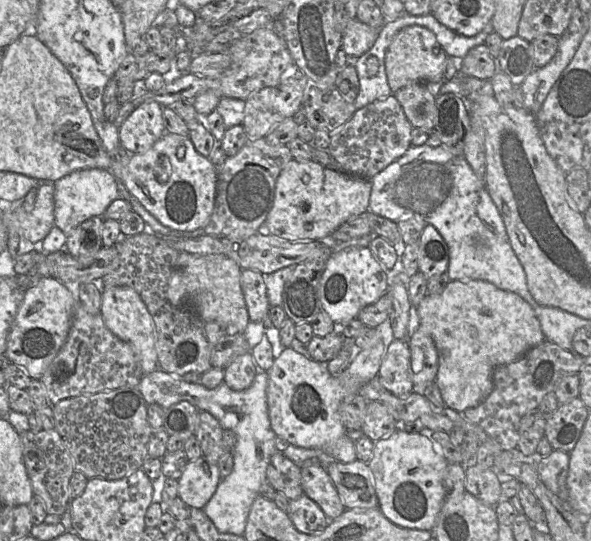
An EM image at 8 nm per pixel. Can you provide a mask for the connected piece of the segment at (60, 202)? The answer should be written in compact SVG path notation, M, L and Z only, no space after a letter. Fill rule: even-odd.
M91 168L76 170L54 183L53 228L39 245L41 253L54 253L65 248L66 236L82 222L98 216L102 217L112 201L119 198L118 180L104 169Z

